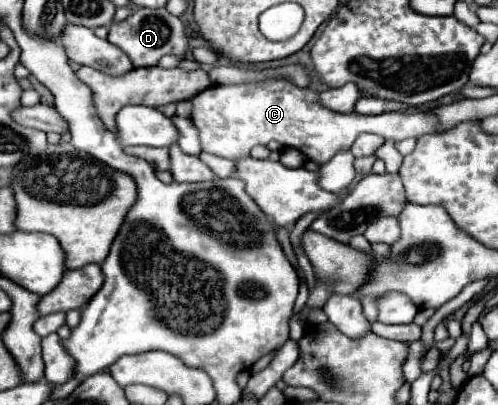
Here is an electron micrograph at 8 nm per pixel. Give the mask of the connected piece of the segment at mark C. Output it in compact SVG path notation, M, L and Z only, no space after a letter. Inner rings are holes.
M267 80L259 84L231 84L231 86L209 86L201 94L197 94L193 100L193 114L191 120L195 128L199 130L201 150L211 152L221 158L237 160L241 156L247 156L249 150L257 144L267 146L271 140L277 140L285 148L297 148L303 152L309 160L315 164L327 164L337 152L349 150L349 146L357 140L359 134L371 132L379 134L385 140L405 140L405 138L419 138L425 134L435 134L435 116L431 116L431 110L427 112L387 112L379 116L361 116L357 112L349 114L337 114L329 112L317 102L317 92L307 88L297 88L289 80Z

